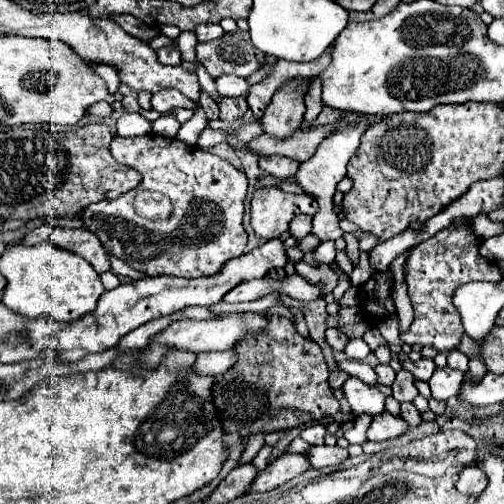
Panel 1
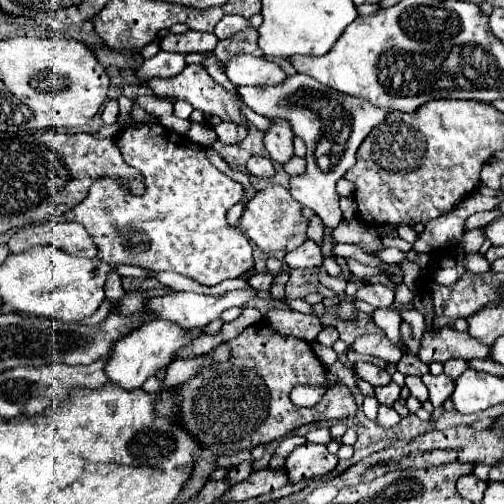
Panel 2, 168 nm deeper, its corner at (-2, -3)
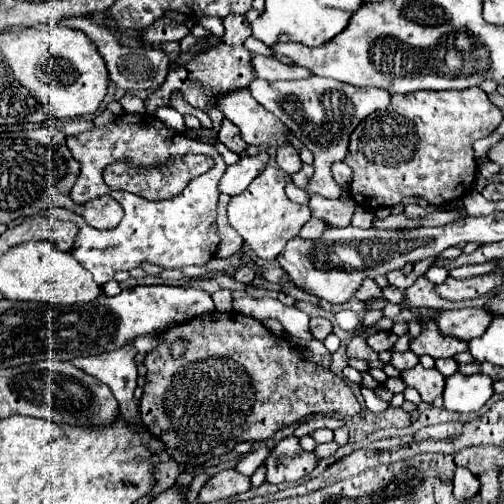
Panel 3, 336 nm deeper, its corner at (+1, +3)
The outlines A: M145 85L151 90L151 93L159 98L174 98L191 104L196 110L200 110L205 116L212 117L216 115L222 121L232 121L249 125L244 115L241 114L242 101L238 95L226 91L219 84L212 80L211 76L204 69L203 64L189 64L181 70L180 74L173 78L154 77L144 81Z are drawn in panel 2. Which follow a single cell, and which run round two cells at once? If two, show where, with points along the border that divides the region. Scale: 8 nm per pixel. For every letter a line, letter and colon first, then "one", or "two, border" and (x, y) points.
A: one

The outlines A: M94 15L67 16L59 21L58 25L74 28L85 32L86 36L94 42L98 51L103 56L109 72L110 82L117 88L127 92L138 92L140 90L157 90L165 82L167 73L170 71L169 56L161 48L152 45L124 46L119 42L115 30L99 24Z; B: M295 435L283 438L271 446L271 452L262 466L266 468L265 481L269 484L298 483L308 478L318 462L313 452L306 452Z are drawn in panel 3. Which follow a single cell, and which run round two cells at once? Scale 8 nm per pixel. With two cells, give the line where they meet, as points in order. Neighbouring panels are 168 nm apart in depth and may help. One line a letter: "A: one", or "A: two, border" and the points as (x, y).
A: one
B: one

